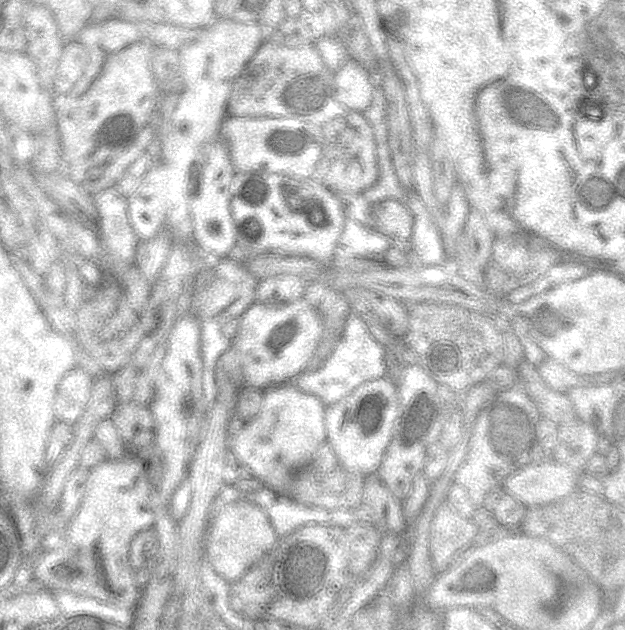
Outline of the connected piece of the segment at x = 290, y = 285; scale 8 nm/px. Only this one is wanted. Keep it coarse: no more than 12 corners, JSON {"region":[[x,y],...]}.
{"region":[[293,275],[258,281],[256,302],[287,304],[304,297]]}

